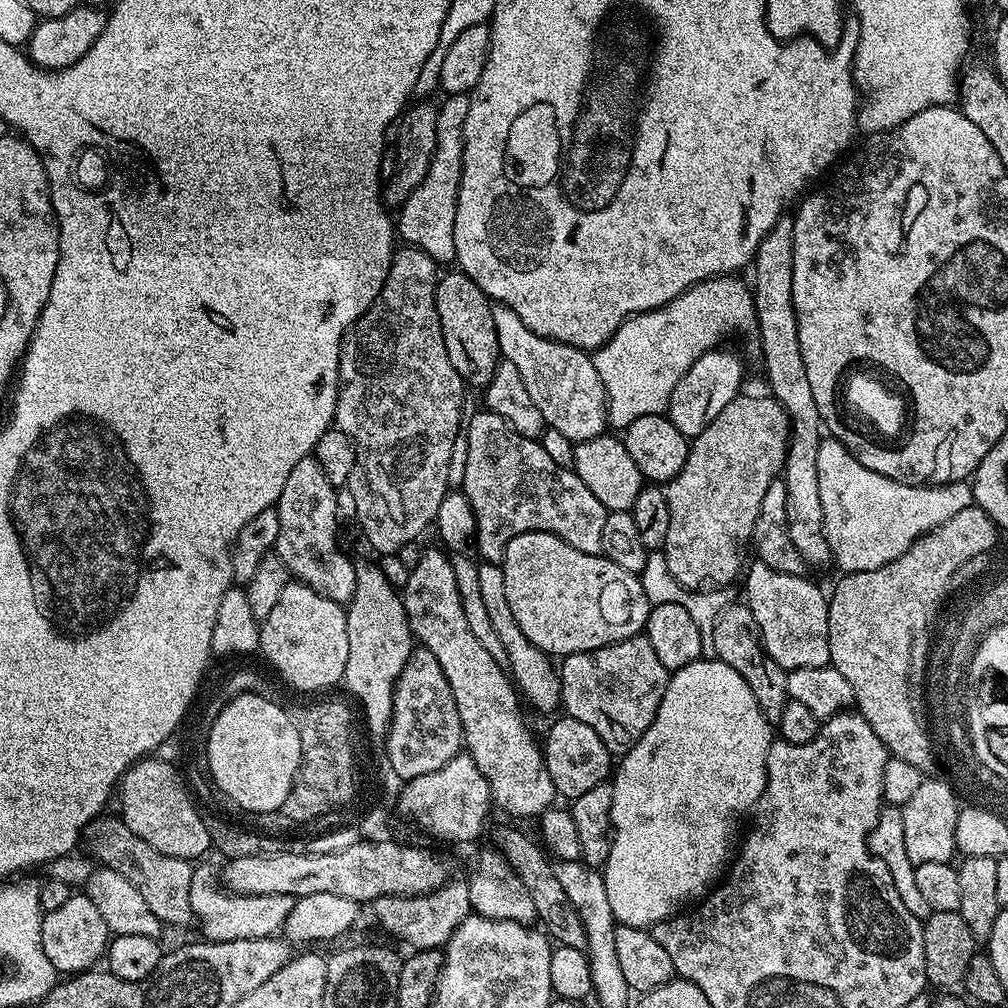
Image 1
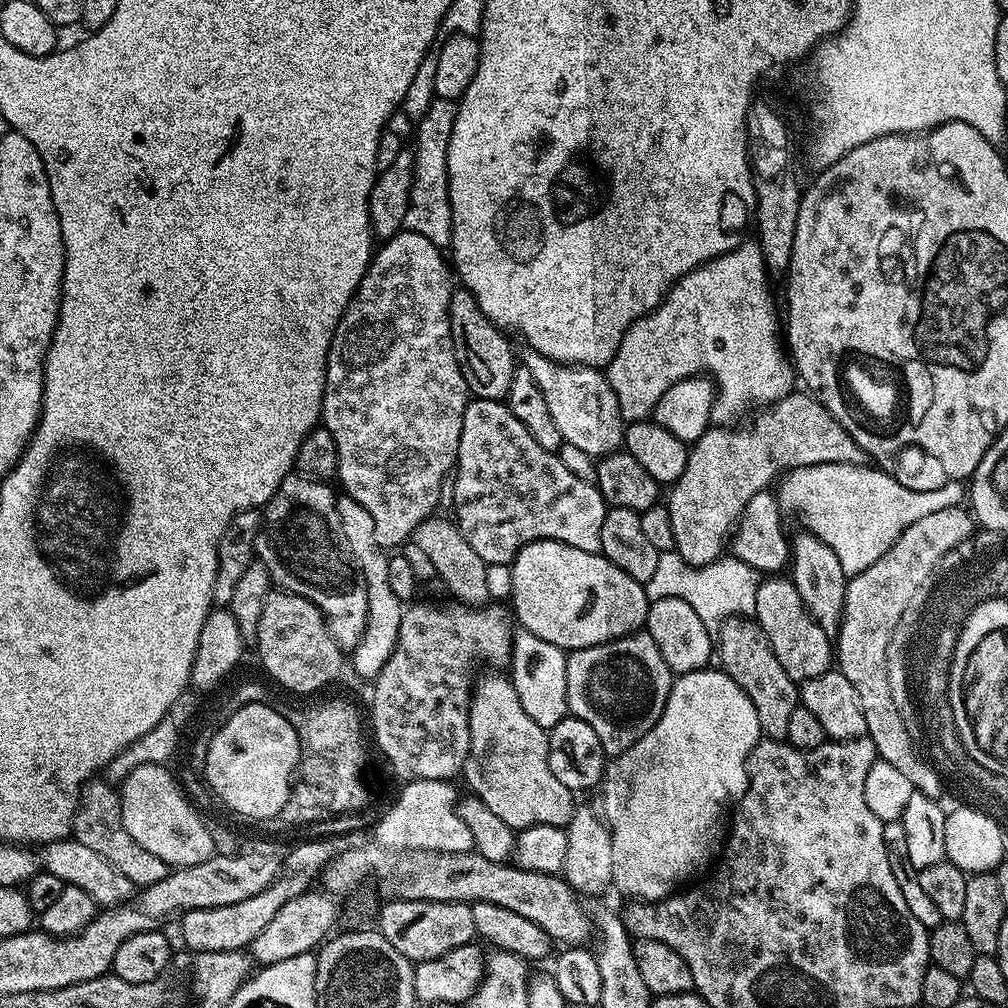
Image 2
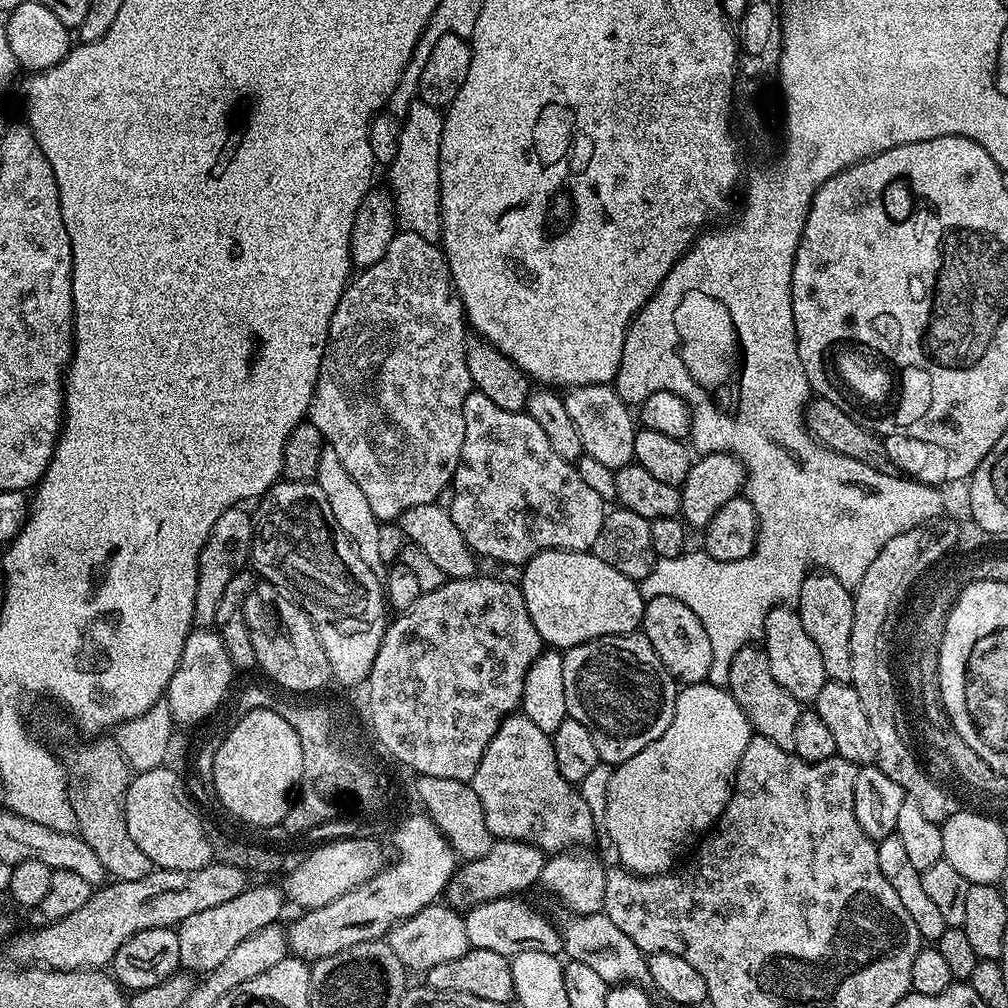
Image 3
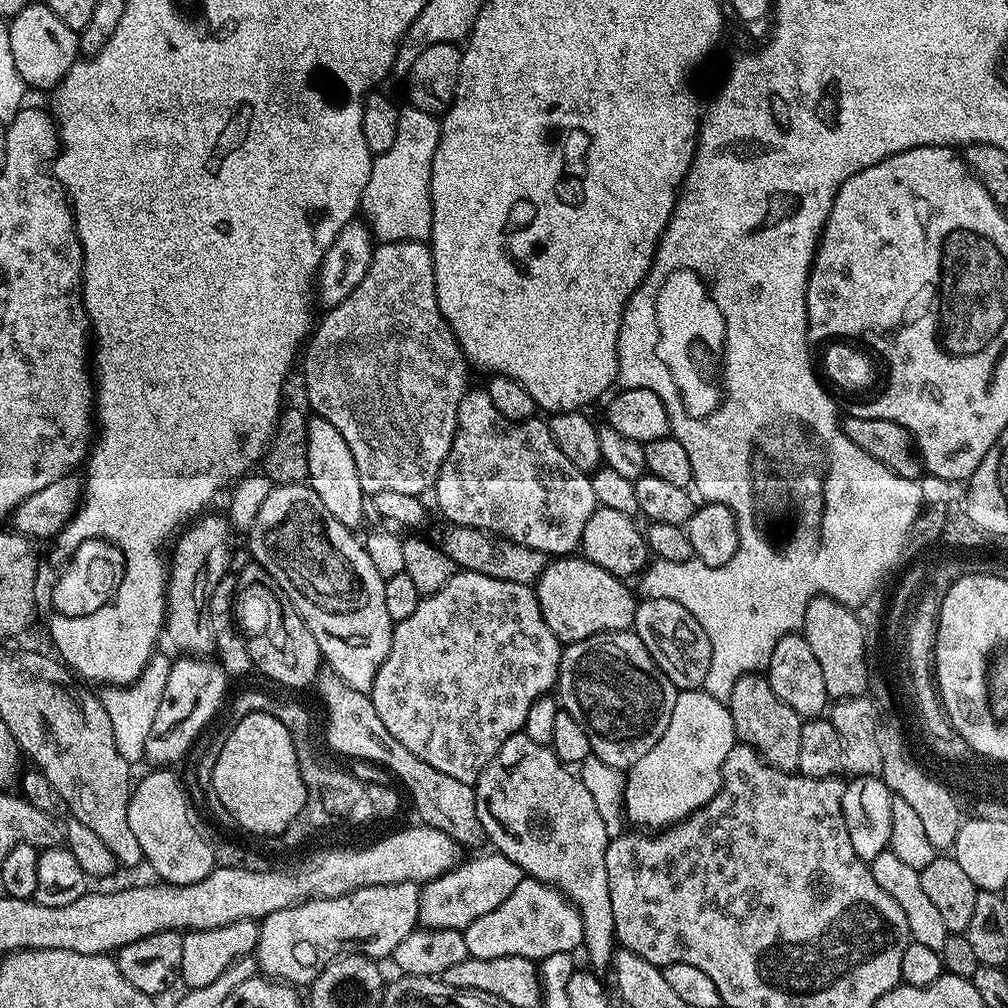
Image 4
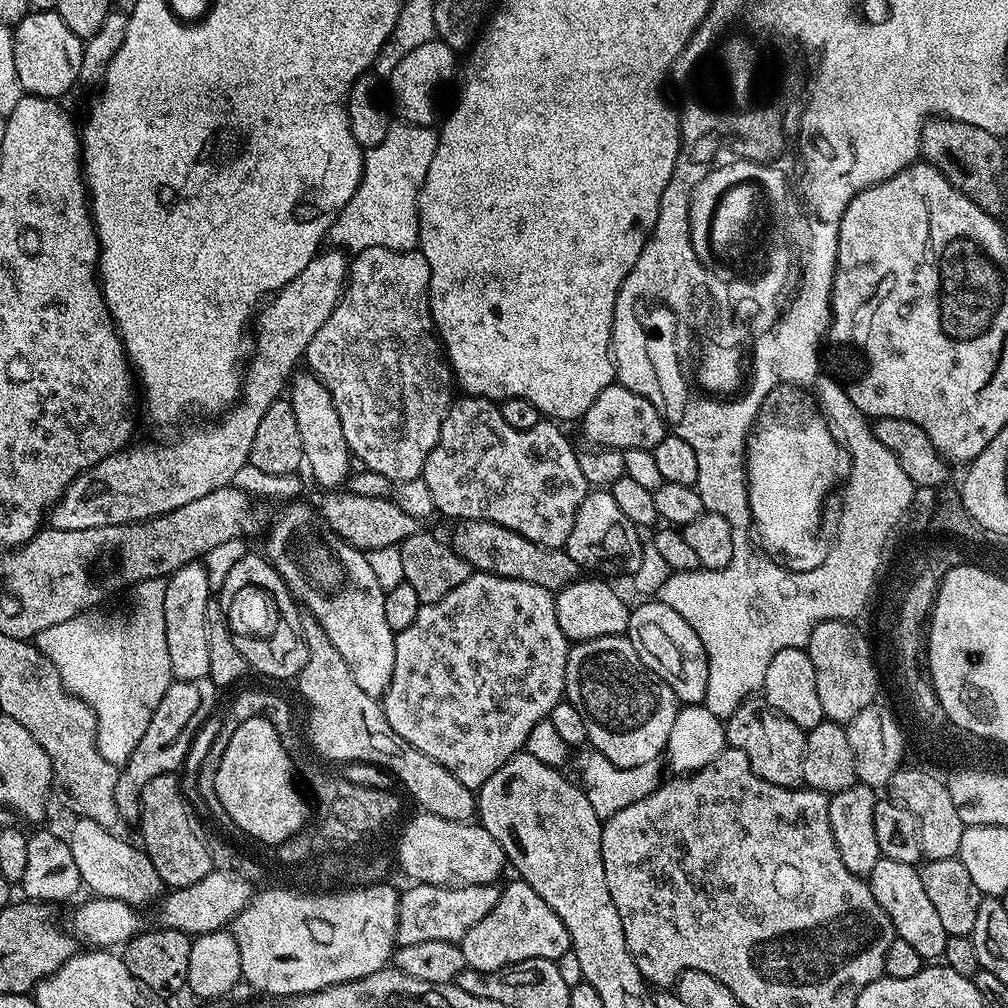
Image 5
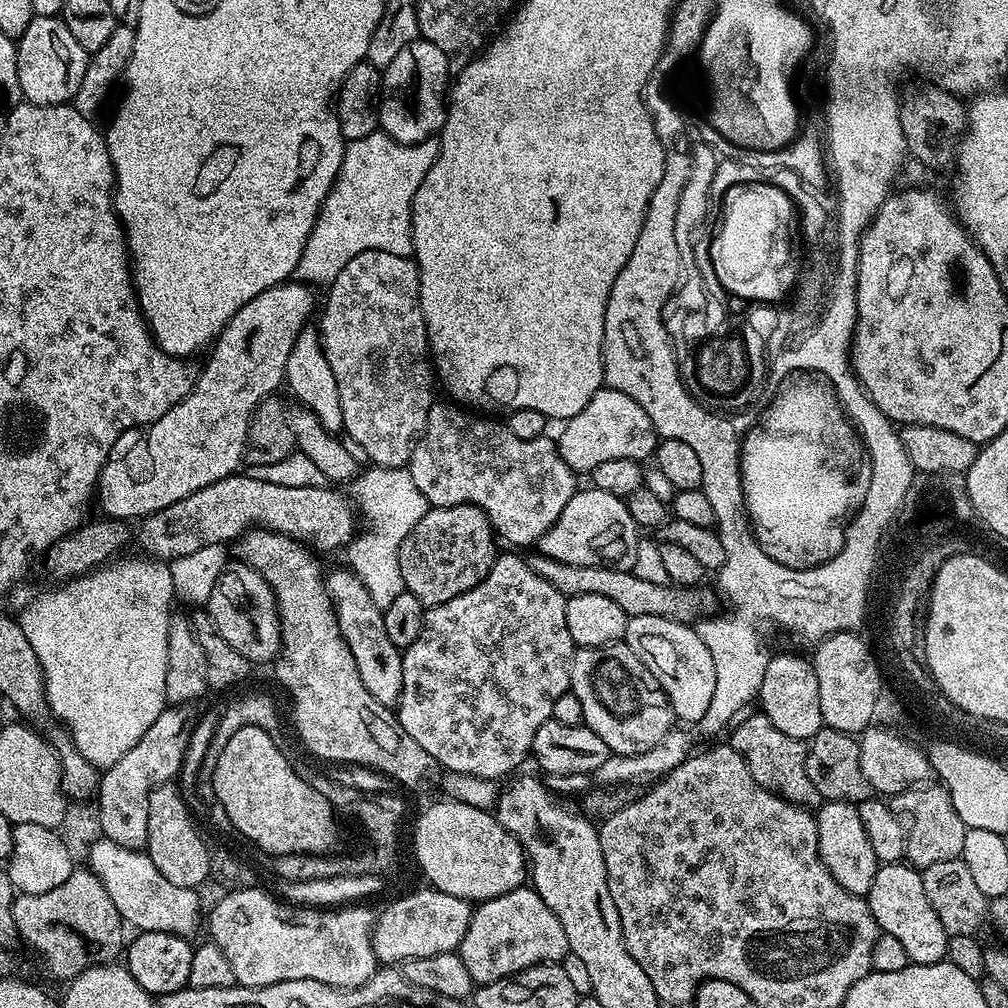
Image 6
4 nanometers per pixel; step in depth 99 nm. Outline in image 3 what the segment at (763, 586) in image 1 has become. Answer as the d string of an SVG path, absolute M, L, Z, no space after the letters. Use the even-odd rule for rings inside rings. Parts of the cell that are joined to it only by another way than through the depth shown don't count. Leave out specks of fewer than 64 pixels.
M777 606L766 614L762 647L770 662L770 674L774 674L774 682L778 682L778 686L782 686L782 690L800 701L801 705L808 706L816 701L829 678L826 666L822 666L822 654L818 654L818 646L814 646L810 634L806 634L795 607Z

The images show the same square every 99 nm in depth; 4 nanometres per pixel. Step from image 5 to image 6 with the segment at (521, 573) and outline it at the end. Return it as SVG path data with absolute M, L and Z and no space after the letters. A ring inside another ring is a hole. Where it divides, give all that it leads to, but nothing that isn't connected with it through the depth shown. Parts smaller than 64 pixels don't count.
M539 554L527 557L528 565L538 577L554 586L565 597L578 594L602 594L602 598L610 598L628 617L633 616L657 616L658 618L670 618L683 624L692 624L701 618L707 618L717 611L716 600L718 596L705 586L694 588L681 588L671 582L655 584L645 582L630 572L623 572L617 568L607 568L604 564L598 566L570 566L570 562L558 562L549 556Z

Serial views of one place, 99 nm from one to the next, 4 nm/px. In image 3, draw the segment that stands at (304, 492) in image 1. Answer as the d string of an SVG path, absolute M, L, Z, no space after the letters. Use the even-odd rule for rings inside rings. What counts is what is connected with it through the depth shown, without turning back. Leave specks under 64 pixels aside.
M281 479L259 497L256 506L252 522L251 567L257 573L260 571L267 583L289 596L310 618L310 622L314 622L322 650L326 650L329 673L340 683L337 685L363 685L382 646L386 627L386 601L381 577L372 572L366 562L362 562L356 547L348 541L348 535L340 529L338 522L334 522L334 510L330 510L326 494L322 494L316 483Z

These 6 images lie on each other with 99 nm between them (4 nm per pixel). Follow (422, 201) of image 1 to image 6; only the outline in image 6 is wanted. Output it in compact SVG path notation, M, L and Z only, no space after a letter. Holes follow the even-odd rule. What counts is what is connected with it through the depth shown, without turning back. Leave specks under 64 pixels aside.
M383 130L366 134L366 138L347 141L344 146L342 166L338 170L335 182L332 183L330 194L326 194L324 204L320 207L320 213L314 222L314 230L310 230L306 238L302 258L298 258L295 279L309 286L317 286L316 284L330 286L334 278L342 274L342 266L346 266L350 258L366 250L386 250L390 254L412 256L414 194L418 194L418 186L422 186L422 178L430 174L430 166L434 166L439 149L439 135L426 138L421 144L403 144L390 138L390 134L386 134Z

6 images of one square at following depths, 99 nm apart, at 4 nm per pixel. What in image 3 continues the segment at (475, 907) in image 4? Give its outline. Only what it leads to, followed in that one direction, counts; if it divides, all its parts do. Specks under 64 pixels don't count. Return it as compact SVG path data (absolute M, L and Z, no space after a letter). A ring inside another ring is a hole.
M496 840L492 849L477 860L469 860L457 867L446 889L446 900L457 910L467 910L473 904L483 904L485 900L512 898L524 894L531 884L540 884L540 875L544 869L545 853L532 844L520 840Z

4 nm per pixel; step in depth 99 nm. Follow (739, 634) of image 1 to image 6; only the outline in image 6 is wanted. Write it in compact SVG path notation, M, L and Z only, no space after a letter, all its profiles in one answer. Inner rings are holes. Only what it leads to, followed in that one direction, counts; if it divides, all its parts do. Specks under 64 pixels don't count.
M763 714L755 715L745 715L731 729L731 732L733 732L732 737L730 737L734 751L741 752L744 755L744 761L754 778L754 782L758 782L766 790L775 792L781 799L788 800L791 804L819 805L822 798L818 794L814 782L810 782L810 778L806 774L808 749L805 741L790 738L790 734L782 734L782 730L778 730L778 726L774 726L770 722L770 718L766 718Z

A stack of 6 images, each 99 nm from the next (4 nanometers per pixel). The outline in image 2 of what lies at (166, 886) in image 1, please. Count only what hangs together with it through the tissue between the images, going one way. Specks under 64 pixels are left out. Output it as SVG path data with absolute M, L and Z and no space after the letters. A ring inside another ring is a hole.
M93 778L84 785L80 792L80 803L76 805L76 817L74 818L72 836L82 846L95 850L102 854L114 870L126 874L130 882L137 888L149 888L154 882L162 882L170 871L168 864L162 862L162 858L154 858L150 850L142 850L130 834L126 834L126 826L122 822L122 806L120 805L120 793L115 787L107 783L104 778Z

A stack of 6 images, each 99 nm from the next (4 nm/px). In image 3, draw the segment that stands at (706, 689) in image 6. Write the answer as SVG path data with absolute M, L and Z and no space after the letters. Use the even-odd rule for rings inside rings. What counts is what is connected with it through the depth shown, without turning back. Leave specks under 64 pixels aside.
M665 596L647 601L644 606L642 631L646 638L650 638L650 646L654 646L662 666L666 666L673 680L684 686L707 681L712 665L710 638L706 638L706 630L702 622L698 622L690 606L678 602L678 598Z

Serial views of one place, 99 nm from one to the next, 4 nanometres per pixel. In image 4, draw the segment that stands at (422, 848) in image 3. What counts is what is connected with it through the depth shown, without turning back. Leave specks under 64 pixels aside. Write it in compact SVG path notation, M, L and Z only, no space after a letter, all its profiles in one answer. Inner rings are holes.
M415 883L383 884L382 886L366 886L354 890L350 894L342 894L338 898L321 898L321 900L305 900L302 904L291 904L286 910L278 910L259 921L260 937L256 943L255 958L259 971L265 977L281 981L293 986L311 985L323 968L336 957L348 954L359 954L373 958L391 957L392 951L416 927L420 915L418 902L420 888Z

